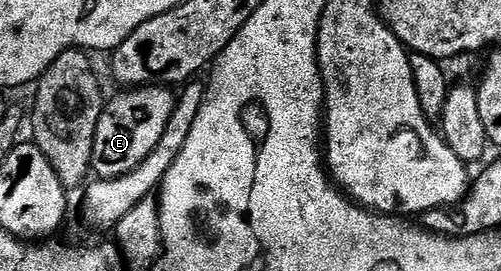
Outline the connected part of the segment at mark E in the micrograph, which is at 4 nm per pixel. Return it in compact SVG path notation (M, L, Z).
M160 85L130 87L119 97L111 101L109 98L94 136L93 172L99 178L119 177L135 169L152 151L152 147L160 143L160 135L164 135L164 127L168 127L168 119L172 119L175 100L175 94Z

